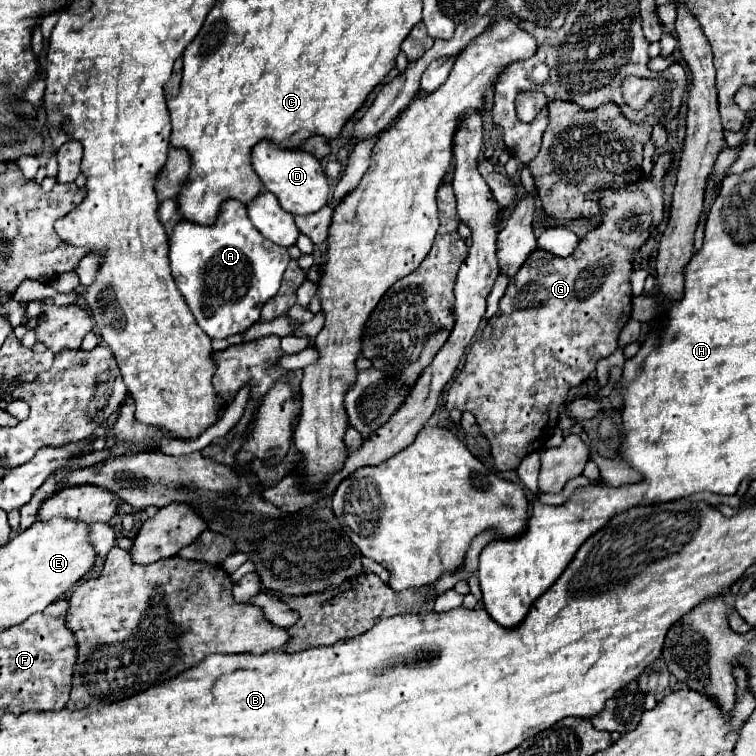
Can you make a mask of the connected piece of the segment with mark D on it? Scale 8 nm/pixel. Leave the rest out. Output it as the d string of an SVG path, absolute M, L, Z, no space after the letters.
M259 142L253 148L253 168L261 178L265 190L275 194L279 204L291 214L313 214L327 206L329 200L329 178L323 172L321 162L305 150L285 150Z

